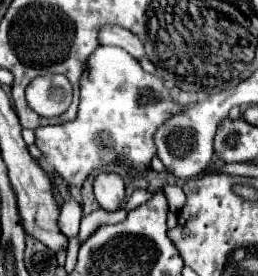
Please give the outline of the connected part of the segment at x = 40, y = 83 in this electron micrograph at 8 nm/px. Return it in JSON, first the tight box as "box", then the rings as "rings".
{"box":[27,76,71,116],"rings":[[[39,76],[27,86],[27,102],[41,116],[59,116],[71,104],[71,84],[65,76]]]}

